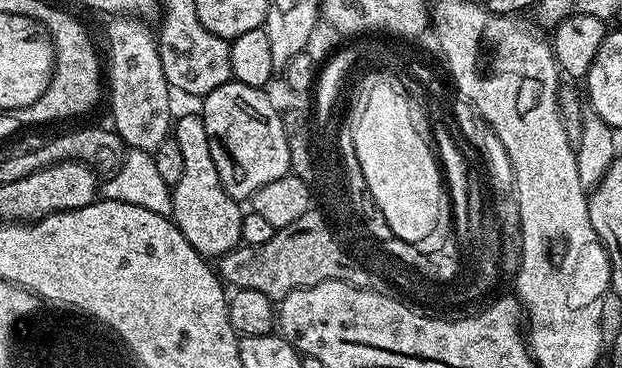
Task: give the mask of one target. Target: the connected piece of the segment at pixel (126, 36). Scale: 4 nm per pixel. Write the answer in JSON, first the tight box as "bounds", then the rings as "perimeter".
{"bounds":[106,17,172,152],"perimeter":[[[114,17],[106,27],[110,42],[110,71],[108,67],[108,99],[110,115],[114,118],[113,130],[127,148],[135,151],[154,152],[160,141],[171,138],[172,114],[170,95],[164,69],[160,65],[158,41],[153,30],[137,17]]]}

